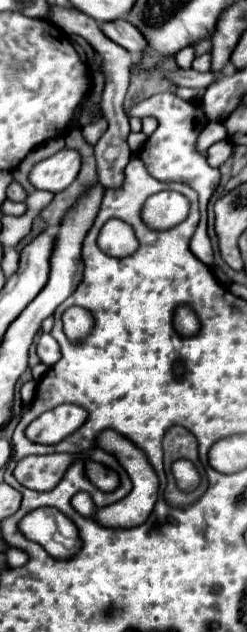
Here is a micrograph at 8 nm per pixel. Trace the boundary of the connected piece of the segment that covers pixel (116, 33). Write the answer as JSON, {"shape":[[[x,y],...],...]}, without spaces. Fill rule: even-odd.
{"shape":[[[124,19],[108,21],[108,23],[102,23],[100,29],[108,39],[112,39],[120,47],[128,49],[130,53],[142,53],[144,39],[140,37],[140,31],[136,27],[128,25],[128,21],[124,21]]]}

